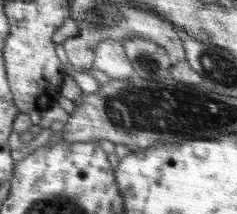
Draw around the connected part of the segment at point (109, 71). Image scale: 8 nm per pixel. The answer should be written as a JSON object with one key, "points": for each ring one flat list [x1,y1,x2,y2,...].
{"points":[[116,38,100,41,96,45,93,57,92,69,102,70,111,79,130,79,135,74,123,43]]}

